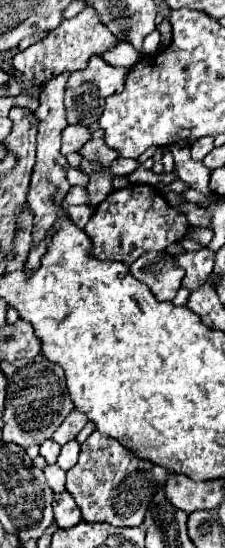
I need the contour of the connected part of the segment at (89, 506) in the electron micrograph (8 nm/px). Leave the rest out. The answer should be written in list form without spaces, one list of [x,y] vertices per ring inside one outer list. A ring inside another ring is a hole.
[[[94,432],[80,446],[78,464],[68,470],[66,490],[72,494],[72,498],[80,506],[84,522],[90,522],[90,524],[106,522],[112,526],[134,528],[134,526],[142,526],[144,512],[152,496],[156,494],[156,488],[160,488],[166,478],[168,478],[168,472],[164,472],[164,468],[148,460],[140,460],[138,456],[132,456],[128,448],[122,448],[110,436]]]

